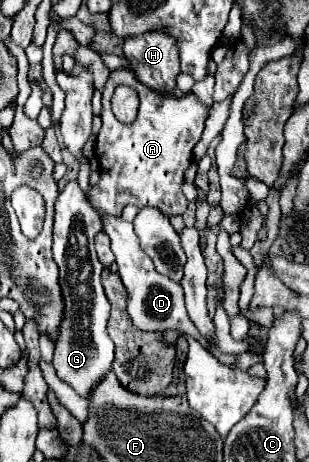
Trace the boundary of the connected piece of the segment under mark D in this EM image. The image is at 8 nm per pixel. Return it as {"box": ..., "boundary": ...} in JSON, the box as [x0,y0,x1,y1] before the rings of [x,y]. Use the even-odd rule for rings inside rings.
{"box":[103,218,237,364],"boundary":[[[105,218],[103,220],[103,232],[111,238],[111,250],[115,254],[115,262],[117,262],[117,274],[121,276],[123,286],[127,288],[127,314],[131,318],[131,322],[143,330],[143,332],[165,332],[165,330],[179,330],[183,334],[193,336],[203,348],[207,348],[219,362],[223,364],[235,364],[237,356],[233,354],[223,354],[217,348],[213,348],[209,344],[209,340],[205,340],[195,324],[189,320],[187,310],[185,310],[185,302],[183,302],[183,288],[181,284],[157,274],[157,270],[153,268],[153,262],[149,260],[149,256],[141,250],[137,236],[133,234],[133,224],[123,220],[123,218]]]}

